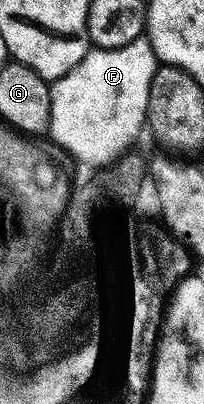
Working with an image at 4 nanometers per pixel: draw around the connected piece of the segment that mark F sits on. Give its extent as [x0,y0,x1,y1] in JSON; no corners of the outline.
[48,37,157,169]

